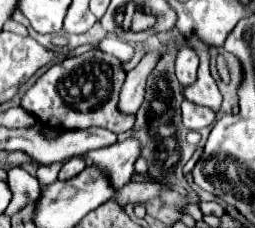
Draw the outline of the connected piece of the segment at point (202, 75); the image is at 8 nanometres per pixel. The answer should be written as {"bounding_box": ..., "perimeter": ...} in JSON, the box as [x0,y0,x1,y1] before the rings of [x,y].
{"bounding_box":[184,37,222,113],"perimeter":[[[192,37],[188,41],[188,45],[200,55],[200,69],[198,69],[196,83],[192,83],[190,87],[184,89],[184,97],[188,101],[192,101],[194,105],[204,105],[204,107],[212,109],[214,113],[218,113],[220,105],[222,105],[222,95],[218,91],[218,85],[216,85],[214,77],[210,75],[210,67],[208,67],[208,45],[204,45],[202,41],[198,41],[196,37]]]}

